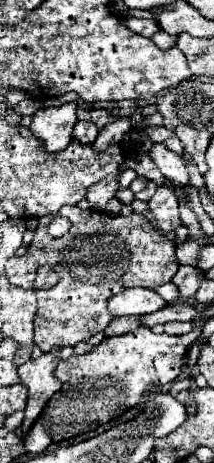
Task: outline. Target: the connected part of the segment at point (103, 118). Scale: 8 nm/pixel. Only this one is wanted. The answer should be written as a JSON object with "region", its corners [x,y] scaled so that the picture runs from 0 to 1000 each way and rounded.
{"region":[[[364,233],[364,259],[439,263],[458,276],[486,276],[514,263],[514,255],[533,255],[533,251],[505,238],[393,238],[393,233]]]}

